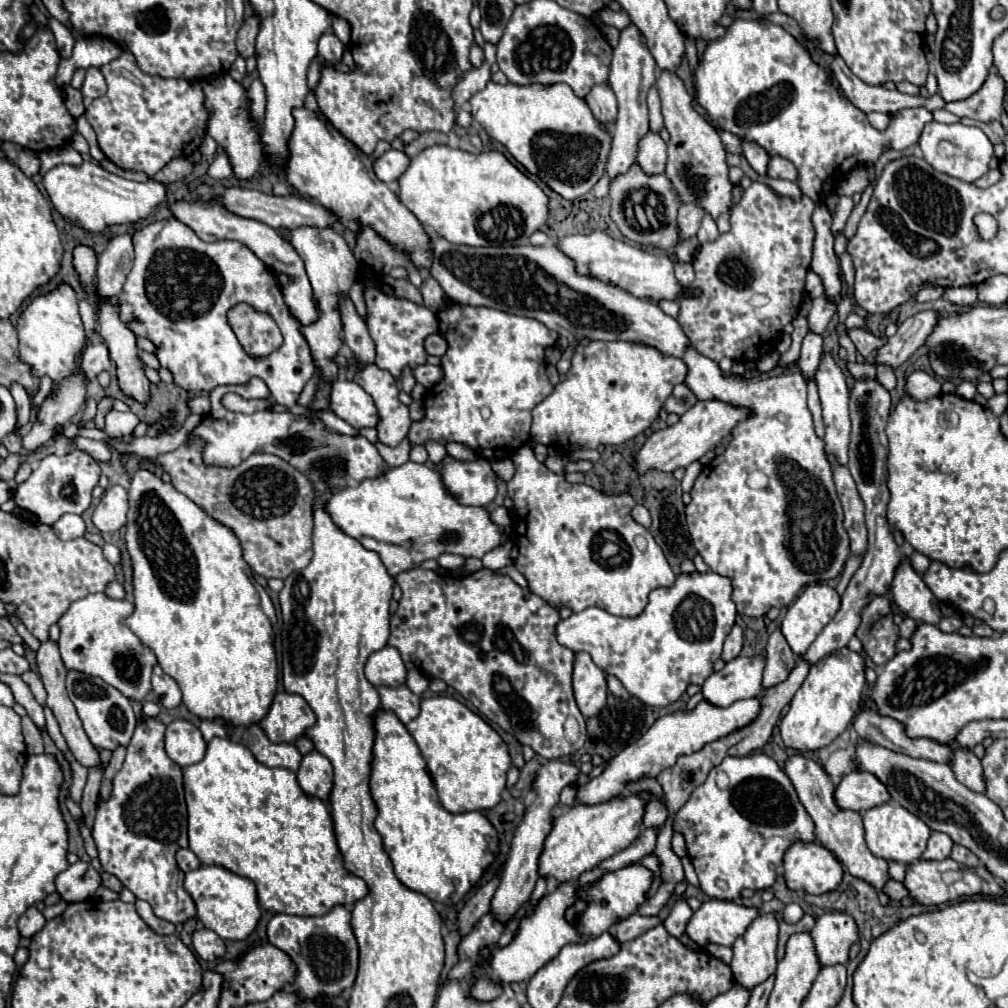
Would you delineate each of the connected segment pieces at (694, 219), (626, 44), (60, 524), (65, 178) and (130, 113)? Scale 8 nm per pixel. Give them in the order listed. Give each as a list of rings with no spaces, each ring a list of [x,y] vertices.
[[[683,204],[681,206],[679,216],[677,216],[679,230],[681,230],[681,240],[691,238],[691,236],[697,234],[703,216],[705,216],[705,210],[701,206],[697,206],[697,204]]]
[[[629,24],[621,30],[619,44],[613,50],[613,62],[611,62],[611,76],[609,84],[617,96],[619,102],[619,116],[615,122],[615,128],[611,130],[611,152],[607,158],[607,174],[613,178],[613,174],[621,174],[629,170],[629,166],[635,162],[637,154],[637,138],[649,130],[649,116],[647,116],[647,90],[655,84],[657,72],[655,72],[653,56],[649,54],[649,48],[645,46],[645,38],[639,32],[635,24]]]
[[[63,514],[53,524],[53,530],[61,540],[73,540],[73,538],[79,538],[85,534],[85,522],[77,514]]]
[[[83,162],[81,166],[59,164],[51,168],[43,178],[45,190],[55,206],[55,210],[69,222],[85,232],[103,232],[115,224],[129,224],[141,218],[147,218],[163,200],[165,186],[149,180],[149,182],[131,182],[121,176],[107,172],[97,162]]]
[[[123,50],[119,58],[101,66],[101,72],[107,80],[109,90],[105,96],[91,100],[85,112],[97,134],[99,148],[115,166],[123,170],[145,172],[147,176],[153,176],[163,166],[167,166],[173,158],[187,158],[199,150],[205,138],[209,116],[207,116],[207,110],[203,108],[203,92],[197,82],[189,82],[183,78],[161,78],[161,76],[145,74],[137,66],[137,60],[129,50]]]

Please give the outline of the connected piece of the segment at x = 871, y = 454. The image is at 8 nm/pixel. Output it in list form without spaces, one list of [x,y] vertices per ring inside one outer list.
[[[855,382],[851,390],[849,410],[851,410],[851,444],[849,444],[849,472],[857,484],[857,490],[865,502],[865,522],[869,530],[869,548],[863,556],[863,562],[859,570],[855,572],[853,580],[849,582],[845,594],[841,596],[841,608],[833,616],[833,620],[825,626],[825,630],[817,636],[817,640],[809,646],[809,650],[803,654],[803,658],[809,664],[819,662],[825,654],[831,654],[843,646],[847,646],[849,638],[855,634],[861,618],[861,606],[865,606],[865,598],[869,594],[885,594],[887,586],[891,584],[895,570],[899,562],[903,560],[903,554],[899,546],[893,540],[889,522],[887,522],[887,502],[889,502],[889,488],[887,488],[887,436],[885,426],[889,418],[889,406],[891,396],[879,382]]]

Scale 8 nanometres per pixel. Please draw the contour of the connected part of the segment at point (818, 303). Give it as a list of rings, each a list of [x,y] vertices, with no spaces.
[[[825,296],[815,298],[813,306],[809,310],[809,316],[807,316],[807,322],[811,326],[809,330],[813,334],[823,334],[825,328],[827,328],[827,324],[829,324],[829,320],[831,320],[831,316],[835,314],[835,310],[837,310],[837,306],[831,304]]]

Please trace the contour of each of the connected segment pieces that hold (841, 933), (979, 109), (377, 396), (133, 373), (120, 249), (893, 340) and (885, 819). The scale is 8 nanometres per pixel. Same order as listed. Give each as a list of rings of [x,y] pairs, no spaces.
[[[825,912],[817,918],[811,938],[815,944],[815,954],[821,966],[847,964],[849,948],[859,938],[857,924],[849,914]]]
[[[991,70],[985,84],[975,94],[971,94],[965,100],[947,102],[945,110],[957,114],[959,118],[965,116],[979,122],[991,122],[999,120],[1003,112],[1003,96],[1005,96],[1005,80],[995,70]]]
[[[363,364],[355,368],[353,380],[373,398],[377,406],[379,440],[387,446],[397,446],[411,426],[409,408],[397,398],[399,382],[391,376],[391,372],[381,370],[377,364]]]
[[[105,302],[97,314],[99,332],[109,346],[109,356],[117,364],[119,386],[125,394],[139,402],[149,400],[149,380],[143,372],[143,362],[135,346],[135,334],[119,320],[117,302]]]
[[[129,234],[115,236],[97,262],[95,272],[95,296],[101,300],[117,298],[125,284],[125,278],[133,266],[133,242]]]
[[[923,310],[923,312],[907,318],[899,326],[897,334],[891,336],[885,346],[879,348],[875,364],[885,362],[887,366],[893,366],[893,368],[901,366],[933,332],[939,316],[941,316],[941,312],[937,312],[937,310]]]
[[[881,804],[881,806],[865,810],[861,816],[863,816],[863,826],[865,826],[865,842],[875,856],[885,858],[885,860],[905,862],[905,864],[911,864],[913,860],[921,858],[927,846],[927,840],[931,836],[929,826],[925,826],[921,818],[917,818],[915,814],[909,814],[909,810],[897,804]]]

